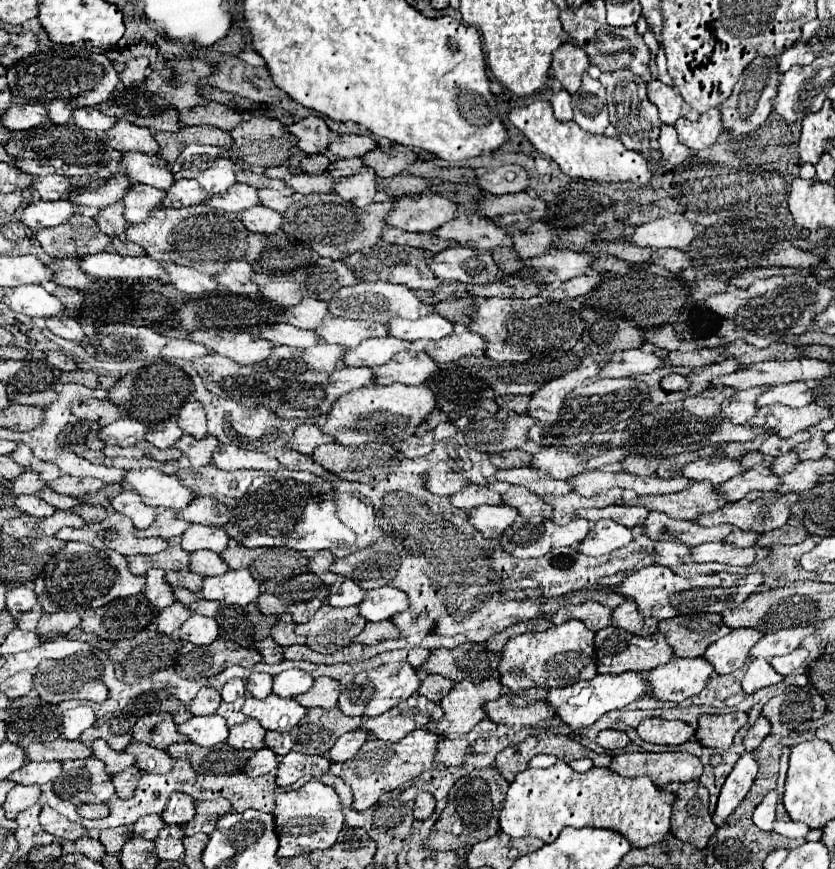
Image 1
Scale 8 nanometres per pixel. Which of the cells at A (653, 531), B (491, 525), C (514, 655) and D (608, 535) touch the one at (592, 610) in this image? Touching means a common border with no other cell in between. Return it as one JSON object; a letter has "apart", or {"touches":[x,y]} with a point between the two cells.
{"A":"apart","B":"apart","C":{"touches":[577,619]},"D":"apart"}

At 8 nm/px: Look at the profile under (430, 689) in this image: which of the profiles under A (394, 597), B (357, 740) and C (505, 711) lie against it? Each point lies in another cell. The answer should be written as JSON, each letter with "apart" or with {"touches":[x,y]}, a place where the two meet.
{"A":"apart","B":"apart","C":"apart"}

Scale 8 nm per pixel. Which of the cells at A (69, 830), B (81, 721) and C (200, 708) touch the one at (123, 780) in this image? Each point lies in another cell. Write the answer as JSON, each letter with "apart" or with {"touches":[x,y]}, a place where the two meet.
{"A":"apart","B":"apart","C":"apart"}

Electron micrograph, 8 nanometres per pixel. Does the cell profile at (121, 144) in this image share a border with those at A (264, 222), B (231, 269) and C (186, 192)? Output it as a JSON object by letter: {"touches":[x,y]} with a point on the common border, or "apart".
{"A":"apart","B":"apart","C":"apart"}

